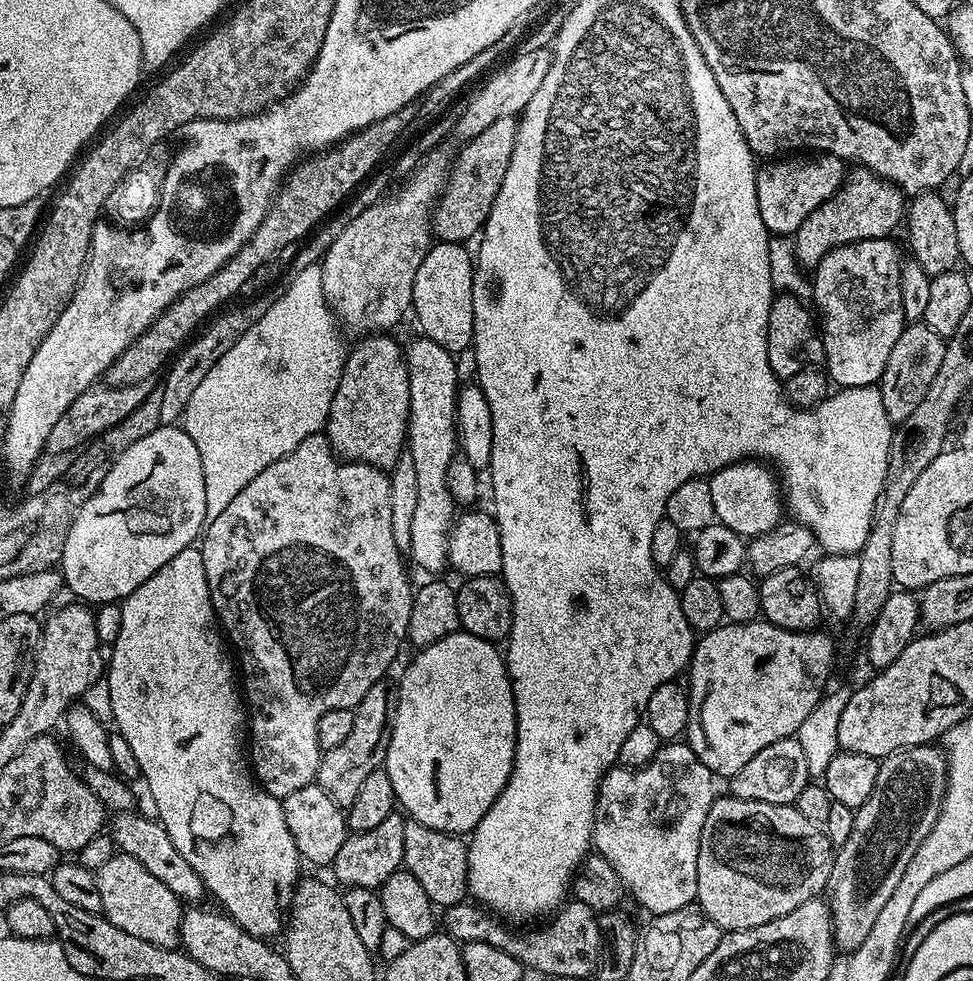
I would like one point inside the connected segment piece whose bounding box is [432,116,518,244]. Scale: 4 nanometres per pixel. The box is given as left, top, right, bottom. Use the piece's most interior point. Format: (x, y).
(475, 176)

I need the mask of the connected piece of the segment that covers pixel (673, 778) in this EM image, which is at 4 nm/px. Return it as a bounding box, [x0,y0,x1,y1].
[592,742,714,916]

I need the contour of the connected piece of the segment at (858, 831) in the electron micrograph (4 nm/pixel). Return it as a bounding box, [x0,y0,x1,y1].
[826,744,948,954]

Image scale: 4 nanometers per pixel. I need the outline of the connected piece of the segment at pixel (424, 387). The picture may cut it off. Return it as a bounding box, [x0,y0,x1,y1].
[406,338,462,574]

